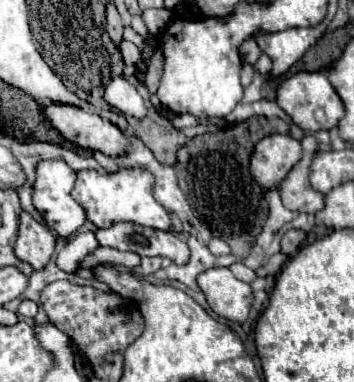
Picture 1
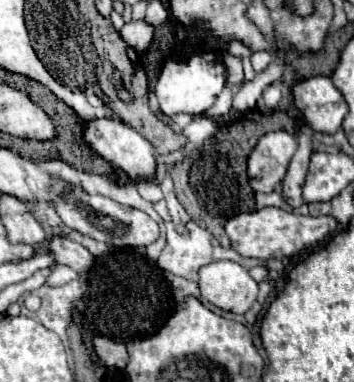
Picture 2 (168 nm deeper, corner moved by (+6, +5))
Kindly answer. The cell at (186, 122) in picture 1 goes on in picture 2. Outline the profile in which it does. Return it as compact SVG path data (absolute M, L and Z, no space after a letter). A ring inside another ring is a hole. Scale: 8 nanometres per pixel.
M227 82L225 86L227 87L224 87L213 107L203 113L205 116L214 118L230 111L233 101L233 84Z

